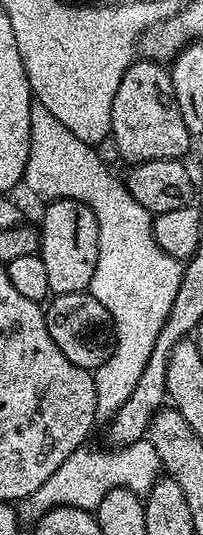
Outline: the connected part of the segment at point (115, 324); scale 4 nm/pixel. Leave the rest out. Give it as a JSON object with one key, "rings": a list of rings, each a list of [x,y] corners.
{"rings":[[[33,105],[30,112],[30,152],[24,169],[23,185],[28,185],[36,194],[48,194],[49,199],[78,200],[90,207],[98,220],[98,264],[94,268],[90,293],[103,306],[114,331],[112,353],[92,374],[96,385],[96,416],[100,420],[111,420],[118,408],[130,400],[130,392],[134,392],[138,376],[142,376],[142,368],[146,368],[146,360],[150,360],[150,352],[154,350],[154,340],[158,340],[158,332],[162,332],[162,324],[166,324],[170,316],[174,296],[178,296],[184,275],[181,259],[170,257],[152,235],[154,215],[142,208],[142,204],[130,196],[127,185],[121,179],[119,182],[111,172],[108,164],[98,160],[89,143],[78,140],[78,136],[74,136],[66,124],[58,124],[58,120],[54,120],[54,116],[50,116],[44,106]]]}

